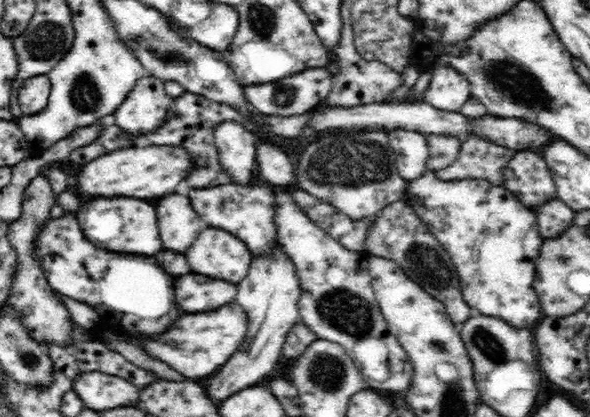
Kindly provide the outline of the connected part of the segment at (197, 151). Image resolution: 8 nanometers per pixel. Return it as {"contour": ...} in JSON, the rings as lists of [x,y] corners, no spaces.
{"contour":[[[188,90],[182,96],[176,98],[169,107],[168,117],[163,125],[155,132],[150,133],[149,138],[137,138],[137,146],[149,146],[149,144],[173,144],[173,146],[185,147],[195,160],[193,174],[187,178],[190,188],[214,187],[236,182],[236,180],[223,168],[217,155],[217,147],[214,141],[214,128],[220,122],[237,121],[248,124],[245,116],[239,116],[238,111],[220,105],[217,102],[190,93]]]}

